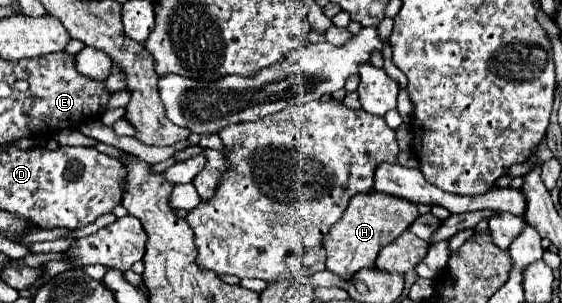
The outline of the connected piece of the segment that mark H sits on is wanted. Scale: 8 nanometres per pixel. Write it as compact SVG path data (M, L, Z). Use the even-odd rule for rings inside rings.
M369 190L351 198L343 218L331 228L323 246L327 250L327 270L349 280L357 270L365 266L375 266L375 258L381 246L387 246L397 238L403 230L407 230L415 218L419 216L417 204L407 202L403 198L383 194L377 190Z

